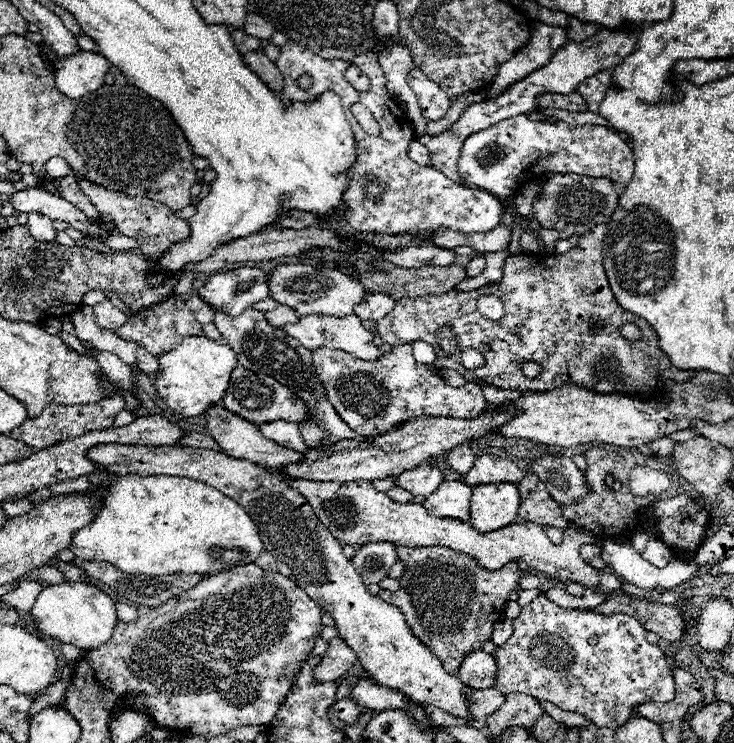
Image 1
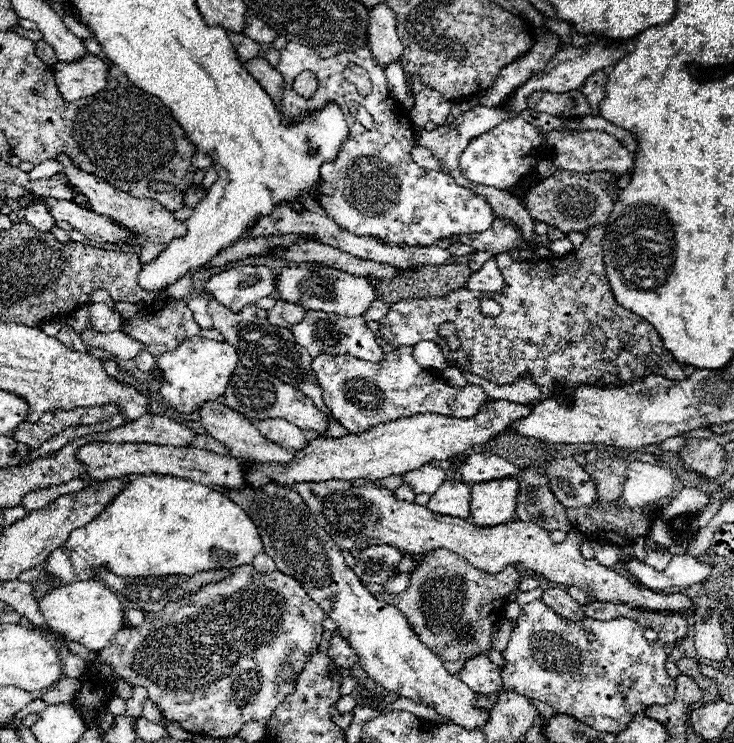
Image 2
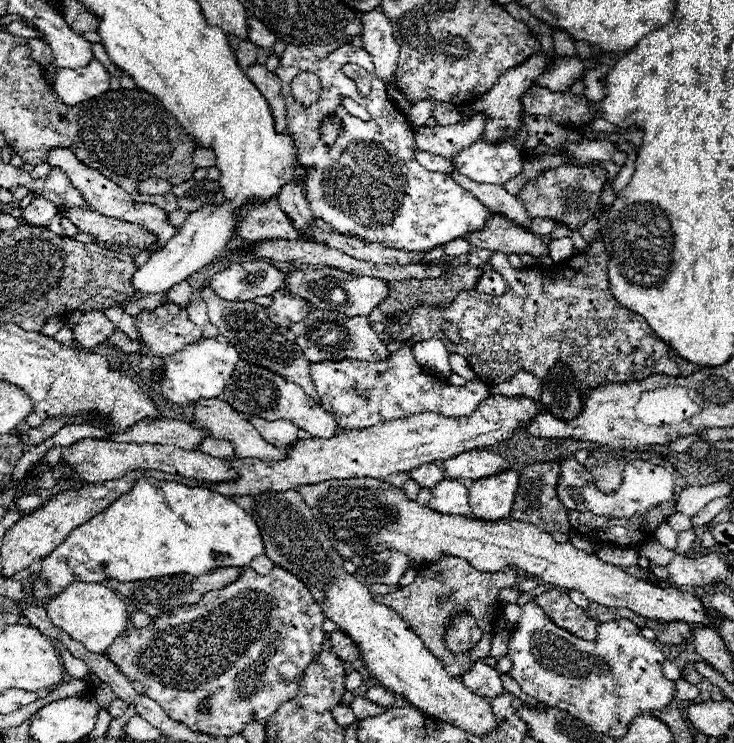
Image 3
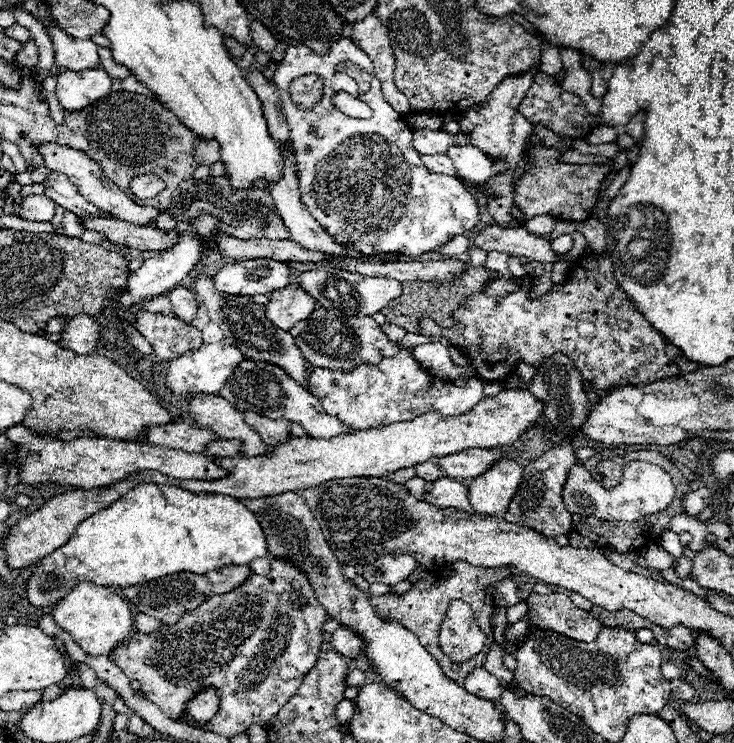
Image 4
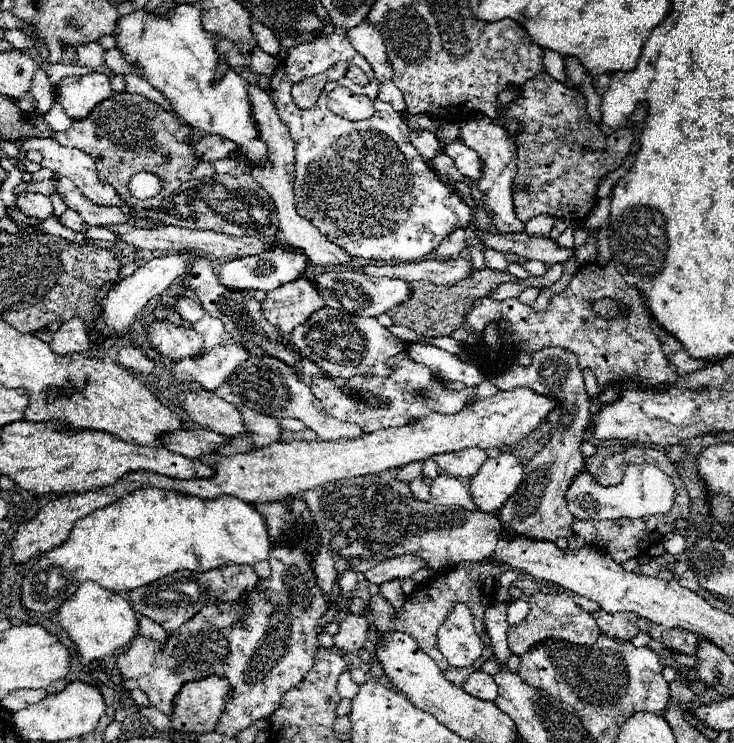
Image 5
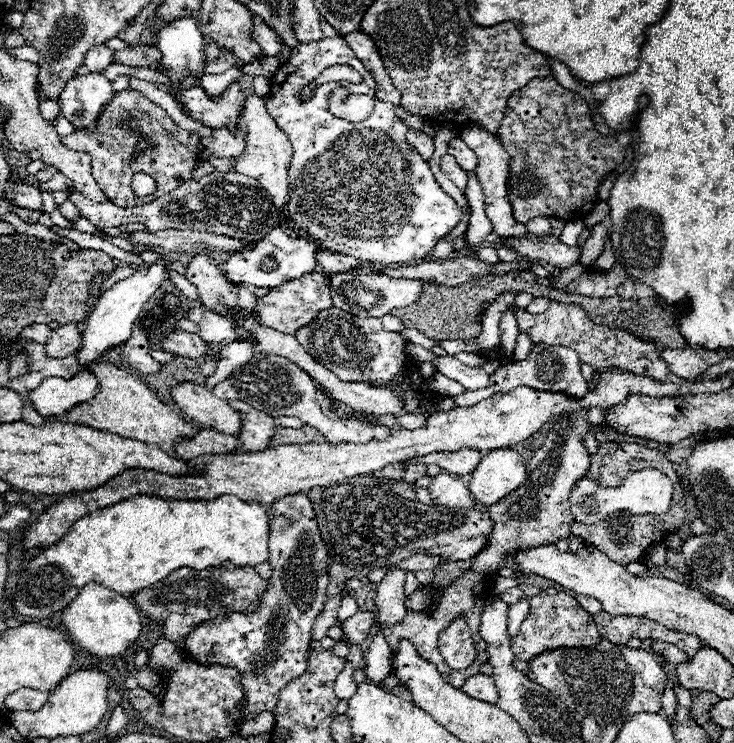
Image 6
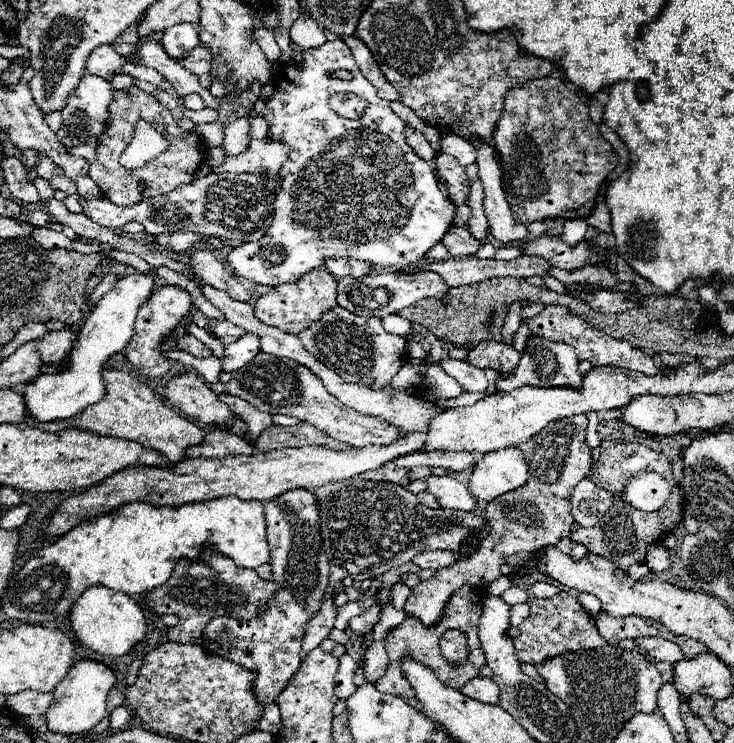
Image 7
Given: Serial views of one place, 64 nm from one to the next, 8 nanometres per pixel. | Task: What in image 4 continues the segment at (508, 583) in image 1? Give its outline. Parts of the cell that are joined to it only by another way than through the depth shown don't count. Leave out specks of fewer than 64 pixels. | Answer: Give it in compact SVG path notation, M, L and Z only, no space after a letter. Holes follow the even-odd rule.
M452 562L452 564L446 564L442 568L436 568L430 572L428 578L422 578L418 582L414 582L412 590L404 592L404 594L396 594L396 596L390 596L390 594L384 594L384 596L372 596L370 602L372 606L376 608L376 614L380 618L392 618L396 622L400 622L404 628L408 628L410 632L414 632L420 640L420 644L438 660L440 668L446 672L446 676L450 676L450 680L462 684L462 680L470 674L470 670L474 670L476 666L482 666L484 660L486 660L486 654L494 642L492 638L492 630L490 630L490 614L494 610L494 594L496 594L496 586L500 580L504 580L506 576L510 576L510 570L506 566L500 566L500 568L480 568L480 566L472 566L468 562ZM452 600L462 600L466 604L472 606L474 610L474 618L476 618L476 624L478 628L484 632L486 636L486 646L484 650L468 660L466 664L460 664L456 666L454 662L448 660L448 656L440 650L440 644L438 644L438 632L440 632L440 624L446 616L446 610L450 606Z

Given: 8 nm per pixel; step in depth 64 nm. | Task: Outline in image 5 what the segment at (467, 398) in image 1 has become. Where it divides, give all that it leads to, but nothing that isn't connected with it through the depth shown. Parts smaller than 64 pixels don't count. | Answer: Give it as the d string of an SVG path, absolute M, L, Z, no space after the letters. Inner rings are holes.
M402 354L394 360L388 360L388 366L394 368L394 372L388 378L380 378L380 376L376 376L376 378L374 376L366 376L366 378L364 376L354 376L350 380L344 380L344 378L332 378L332 380L312 378L310 388L322 400L322 404L326 404L326 412L330 412L330 416L334 416L338 420L354 422L360 428L366 428L366 432L374 432L374 430L380 430L380 428L404 426L408 422L408 418L422 418L422 416L428 416L432 412L442 412L442 414L460 412L464 408L464 400L468 396L472 396L474 390L476 390L476 388L470 388L470 386L466 386L462 392L446 390L440 384L440 380L430 372L428 366L410 360L408 354ZM340 388L344 388L344 392L340 392ZM358 388L374 392L382 398L388 398L390 406L386 406L386 408L368 408L364 402L348 398L348 392L358 390Z

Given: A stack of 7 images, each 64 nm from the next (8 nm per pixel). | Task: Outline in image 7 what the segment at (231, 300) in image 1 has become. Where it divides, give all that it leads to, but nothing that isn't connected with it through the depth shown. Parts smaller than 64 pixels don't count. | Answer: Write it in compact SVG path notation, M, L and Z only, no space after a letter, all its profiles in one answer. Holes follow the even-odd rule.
M342 40L326 42L320 48L304 50L302 68L284 66L274 74L274 96L264 106L268 136L290 148L288 160L280 168L282 184L274 192L274 216L270 230L258 242L242 242L230 250L228 262L236 276L256 284L278 286L298 282L312 268L328 258L354 258L378 264L382 268L400 268L418 262L434 244L438 244L454 218L454 206L440 188L430 164L414 154L404 140L404 122L390 110L390 102L378 98L376 88L358 70L352 52ZM348 70L352 80L332 78L330 72ZM354 92L368 100L362 118L348 120L330 110L330 96Z

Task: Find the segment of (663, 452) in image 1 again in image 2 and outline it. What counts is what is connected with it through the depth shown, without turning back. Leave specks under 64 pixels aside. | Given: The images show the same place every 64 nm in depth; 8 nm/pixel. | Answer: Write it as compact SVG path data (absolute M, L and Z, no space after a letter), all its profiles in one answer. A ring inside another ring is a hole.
M677 436L674 438L668 438L660 444L657 444L658 448L663 451L679 452L686 444L687 439L683 436Z

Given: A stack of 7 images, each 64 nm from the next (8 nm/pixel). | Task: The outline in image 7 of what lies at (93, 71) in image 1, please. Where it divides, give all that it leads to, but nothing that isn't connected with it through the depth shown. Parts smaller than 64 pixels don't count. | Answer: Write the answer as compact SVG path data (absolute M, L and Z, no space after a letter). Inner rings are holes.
M94 74L82 76L78 88L68 98L68 106L62 110L62 122L70 138L94 138L104 134L112 92L108 80Z

